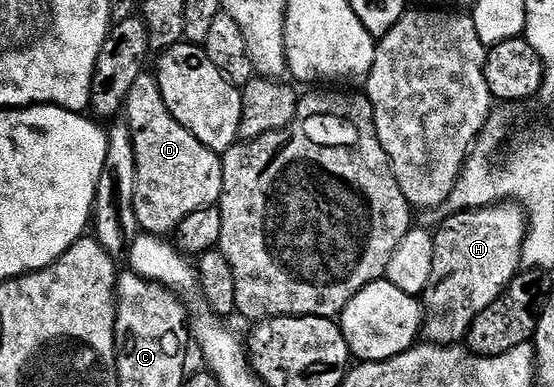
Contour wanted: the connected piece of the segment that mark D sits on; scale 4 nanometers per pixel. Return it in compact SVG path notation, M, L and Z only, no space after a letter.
M142 74L139 78L135 78L125 99L123 120L129 125L130 136L134 142L135 198L133 209L138 229L142 233L162 238L168 237L176 233L183 218L187 218L195 210L214 207L220 201L223 190L221 156L212 152L207 146L203 146L203 142L199 142L195 134L191 134L179 122L175 122L171 110L167 110L163 102L163 94L159 90L156 75Z

